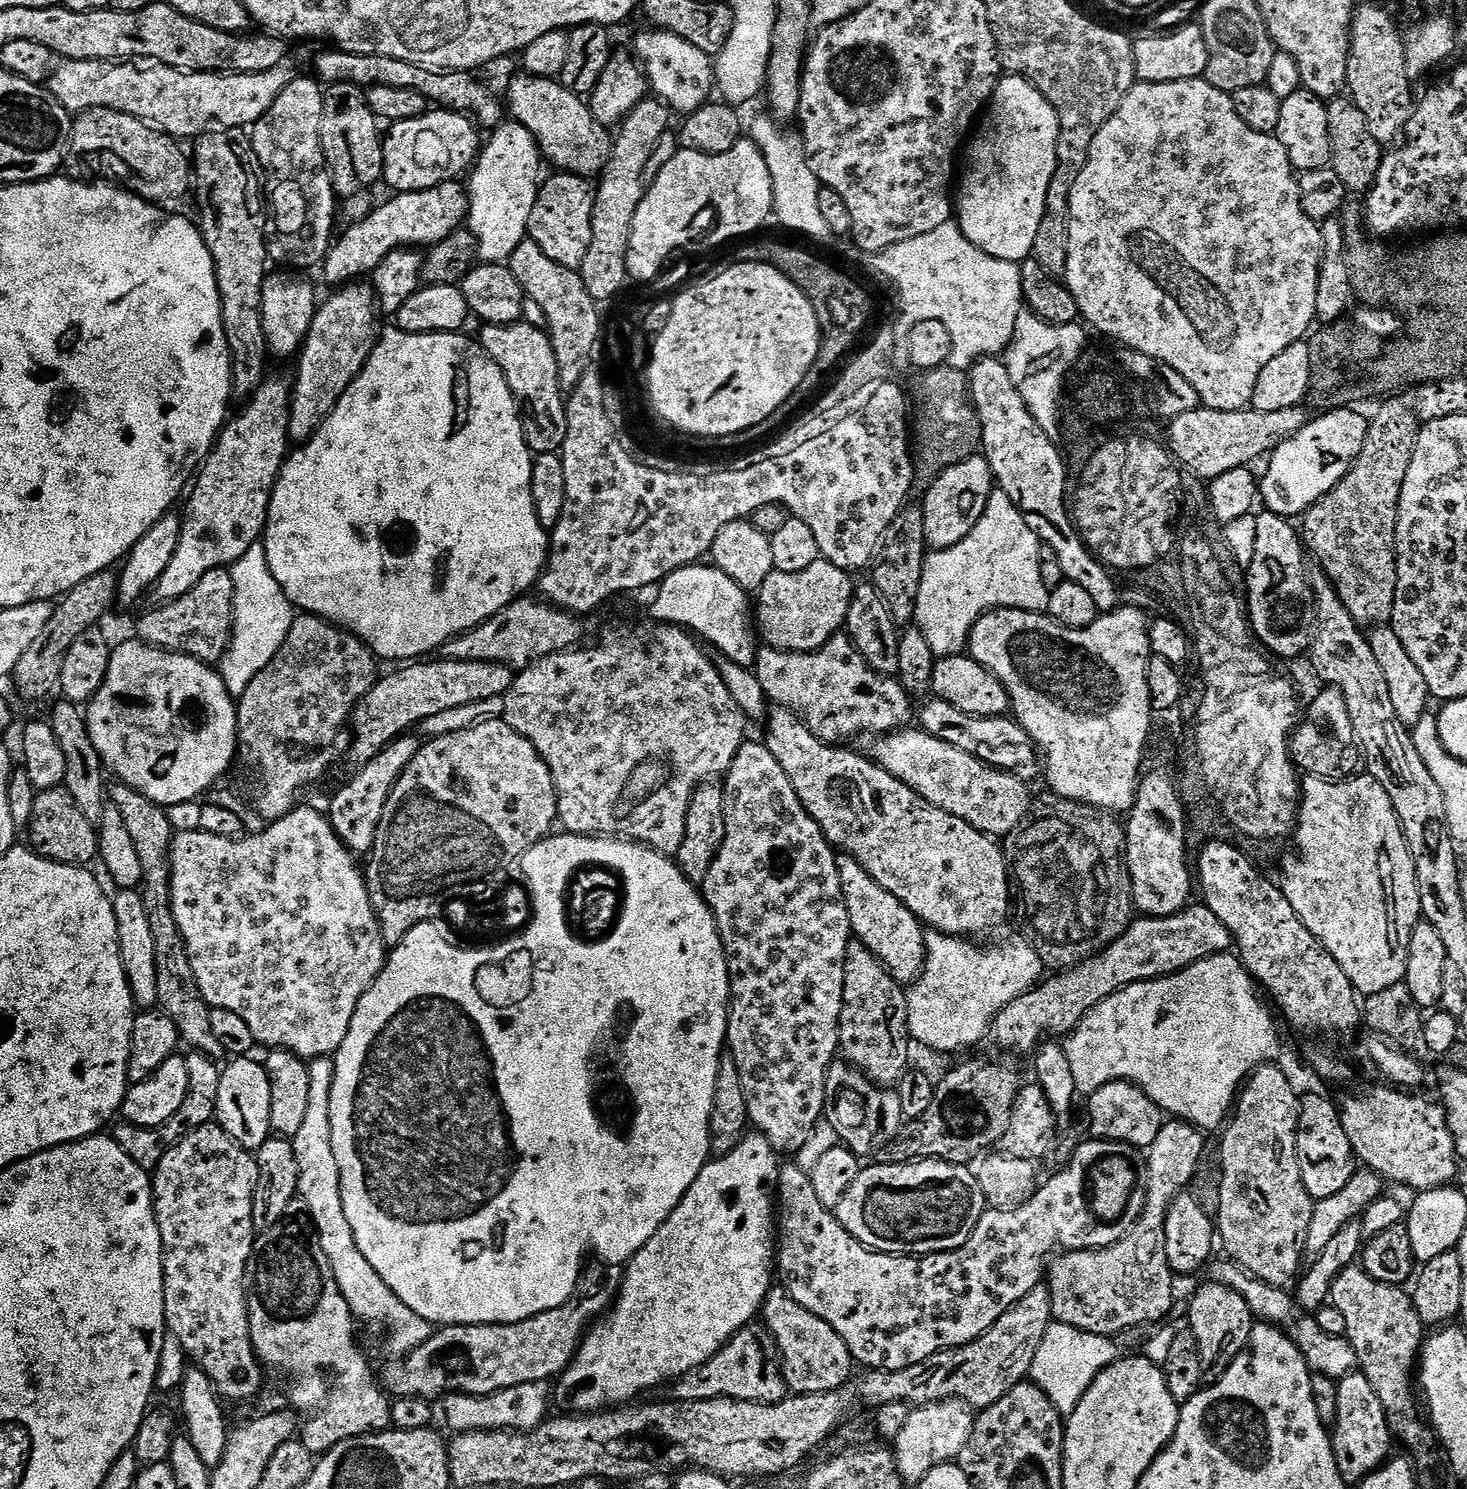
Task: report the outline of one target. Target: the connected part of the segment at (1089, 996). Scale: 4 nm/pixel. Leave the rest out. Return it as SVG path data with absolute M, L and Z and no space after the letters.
M1203 902L1189 903L1187 908L1183 908L1181 912L1173 916L1145 916L1133 919L1132 925L1115 942L1106 945L1101 952L1096 953L1089 960L1083 960L1082 963L1075 964L1073 968L1057 971L1048 981L1045 979L1043 982L1037 983L1025 990L1021 996L1011 997L1005 1003L1008 1005L997 1016L995 1013L994 1019L991 1021L992 1036L1002 1047L1009 1048L1012 1052L1029 1051L1028 1053L1031 1053L1045 1038L1067 1037L1080 1025L1086 1013L1094 1010L1094 1006L1098 1006L1098 1002L1110 998L1120 988L1137 984L1143 980L1160 980L1163 976L1172 976L1211 956L1223 956L1232 947L1230 930L1226 930L1226 926L1222 926L1220 919L1214 915L1214 910L1207 908Z

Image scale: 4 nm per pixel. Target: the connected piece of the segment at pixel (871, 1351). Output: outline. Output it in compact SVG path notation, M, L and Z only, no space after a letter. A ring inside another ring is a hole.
M1088 1138L1085 1144L1077 1146L1072 1161L1057 1176L1050 1177L1045 1184L1043 1181L1026 1203L1012 1209L989 1207L982 1214L974 1234L970 1234L967 1242L956 1252L935 1252L933 1256L892 1256L889 1252L873 1252L871 1248L866 1248L862 1242L854 1239L840 1225L835 1215L829 1209L824 1208L822 1202L818 1202L818 1194L814 1194L811 1175L803 1172L794 1162L784 1162L780 1165L774 1197L775 1203L778 1205L778 1280L788 1296L794 1298L794 1302L798 1302L798 1306L810 1310L810 1314L822 1318L822 1322L826 1322L834 1330L838 1330L842 1342L846 1342L852 1359L857 1365L865 1364L863 1366L865 1369L878 1372L906 1370L906 1366L926 1362L926 1358L930 1358L934 1354L945 1352L947 1348L960 1348L964 1344L974 1342L982 1334L986 1334L986 1330L990 1330L990 1326L994 1326L994 1322L998 1322L998 1318L1002 1318L1002 1314L1006 1314L1006 1310L1010 1310L1010 1306L1022 1302L1022 1298L1026 1298L1027 1292L1034 1290L1034 1286L1038 1286L1045 1279L1046 1261L1053 1255L1052 1247L1060 1248L1056 1250L1080 1252L1083 1248L1109 1248L1111 1244L1117 1244L1138 1222L1138 1218L1146 1206L1147 1193L1148 1165L1141 1149L1117 1140Z

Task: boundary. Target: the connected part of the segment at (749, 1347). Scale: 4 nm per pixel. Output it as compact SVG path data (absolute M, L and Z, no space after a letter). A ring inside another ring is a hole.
M760 1322L747 1324L738 1330L738 1334L727 1340L718 1354L714 1354L714 1358L675 1381L675 1388L677 1400L734 1398L759 1404L776 1404L789 1395L788 1383L784 1381L784 1371L780 1368L780 1352L776 1349L774 1338Z

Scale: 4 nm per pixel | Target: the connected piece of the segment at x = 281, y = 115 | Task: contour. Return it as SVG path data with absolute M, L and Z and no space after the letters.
M293 77L274 100L273 106L251 127L252 148L259 160L266 179L266 188L270 197L272 221L266 233L269 259L280 263L281 267L306 272L308 268L319 267L334 242L332 222L336 214L338 198L334 192L330 170L321 148L321 130L323 112L323 89L321 83L310 78Z

